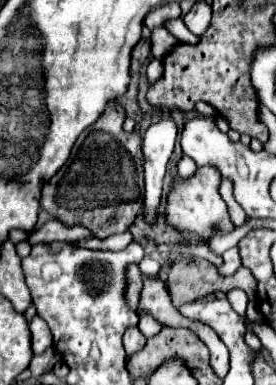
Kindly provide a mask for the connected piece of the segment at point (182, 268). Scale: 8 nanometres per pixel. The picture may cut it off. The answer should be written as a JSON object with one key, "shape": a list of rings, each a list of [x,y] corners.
{"shape":[[[203,258],[173,260],[167,274],[167,284],[173,306],[211,296],[215,292],[227,292],[231,288],[241,288],[251,300],[255,298],[255,280],[247,268],[241,266],[233,276],[223,276]]]}

